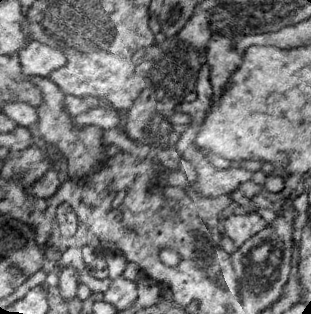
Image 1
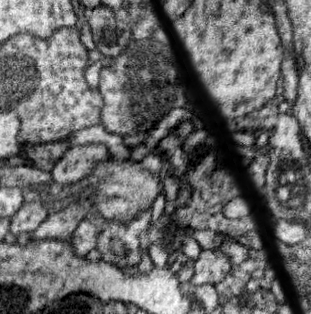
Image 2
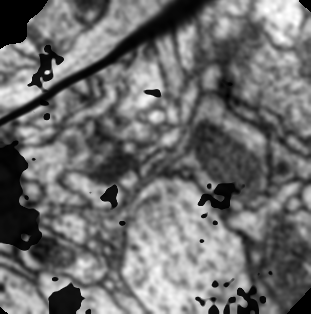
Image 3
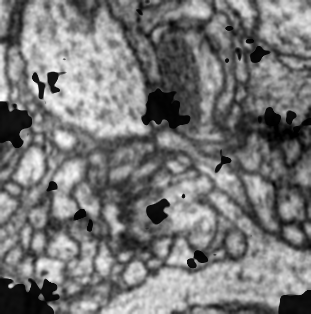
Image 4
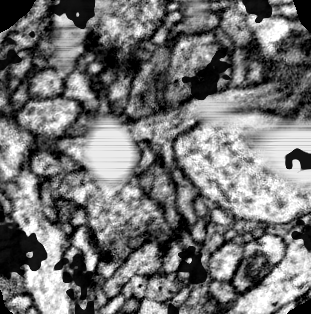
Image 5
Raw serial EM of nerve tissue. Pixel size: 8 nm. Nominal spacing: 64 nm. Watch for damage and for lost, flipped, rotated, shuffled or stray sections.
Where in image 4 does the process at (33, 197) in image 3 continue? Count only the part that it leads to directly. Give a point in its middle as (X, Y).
(35, 216)

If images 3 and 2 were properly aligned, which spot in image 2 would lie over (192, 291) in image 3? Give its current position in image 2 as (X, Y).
(228, 52)

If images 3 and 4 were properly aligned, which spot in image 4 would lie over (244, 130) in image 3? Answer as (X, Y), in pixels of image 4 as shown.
(215, 100)

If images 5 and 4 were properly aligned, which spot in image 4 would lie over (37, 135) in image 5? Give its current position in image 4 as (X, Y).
(254, 232)

